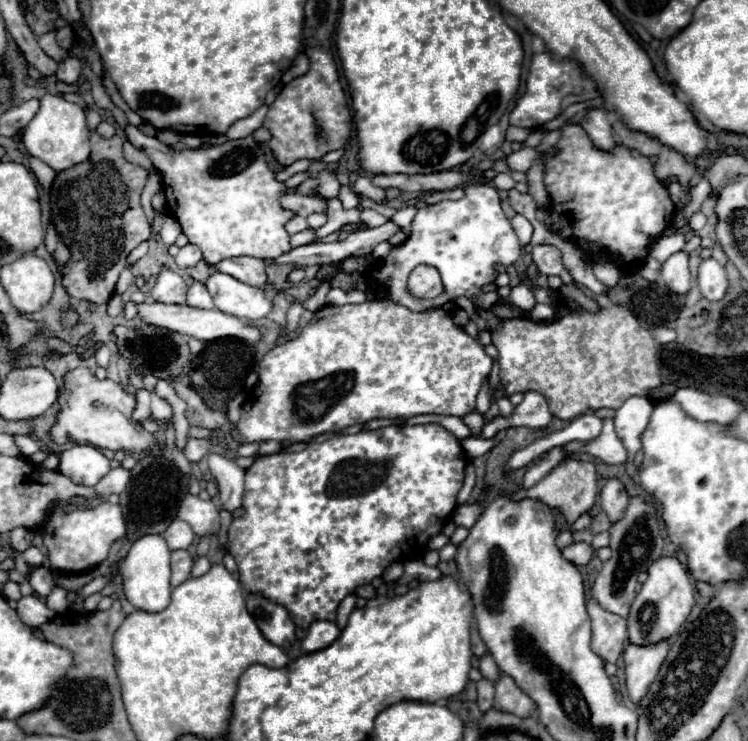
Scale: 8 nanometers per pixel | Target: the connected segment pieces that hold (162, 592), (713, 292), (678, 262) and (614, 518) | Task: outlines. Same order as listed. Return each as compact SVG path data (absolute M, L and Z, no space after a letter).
M143 536L131 546L131 550L125 556L119 572L123 576L125 598L135 606L135 610L161 612L169 606L169 600L171 600L169 554L171 552L169 552L163 536Z
M707 258L707 260L701 262L697 282L699 282L701 294L709 302L723 300L723 296L727 294L727 288L729 288L727 272L725 272L725 268L715 258Z
M677 252L667 262L663 262L663 268L661 268L663 282L677 296L687 296L691 290L691 274L689 274L687 260L689 260L689 256L685 252Z
M611 478L605 488L601 490L601 508L605 510L605 514L609 516L609 522L615 524L623 518L625 510L627 510L627 504L629 504L629 496L625 492L625 486L617 480L617 478Z

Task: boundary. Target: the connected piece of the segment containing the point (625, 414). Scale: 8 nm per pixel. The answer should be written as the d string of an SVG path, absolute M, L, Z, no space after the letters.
M633 396L615 414L615 430L629 452L629 462L641 450L639 432L643 432L643 428L647 426L651 412L653 412L653 402L649 398Z

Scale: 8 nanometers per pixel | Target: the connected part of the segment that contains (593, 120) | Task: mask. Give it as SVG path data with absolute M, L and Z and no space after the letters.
M601 108L591 110L587 114L587 118L581 122L581 126L597 150L609 152L617 146L617 140L613 136L613 128L611 128L611 120L605 118L605 110L601 110Z

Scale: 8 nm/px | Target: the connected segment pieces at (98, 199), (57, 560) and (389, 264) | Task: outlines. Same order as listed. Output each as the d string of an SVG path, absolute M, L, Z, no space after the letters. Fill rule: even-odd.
M91 132L89 160L59 172L49 192L51 212L61 240L63 226L69 226L65 242L71 248L71 258L61 272L63 288L71 298L87 300L91 304L109 302L129 252L151 238L151 226L139 204L139 196L147 182L147 170L127 162L121 146L123 138L117 134L105 140L97 132Z
M103 502L93 510L79 510L79 508L73 508L69 512L57 510L45 520L41 532L53 568L65 572L85 572L107 560L111 544L125 536L127 526L125 526L125 516L121 512L121 506Z
M467 184L465 196L461 200L443 200L439 204L421 208L411 228L413 234L401 246L395 246L389 252L373 278L387 288L389 300L399 302L413 312L443 306L457 296L475 300L481 294L481 286L495 280L497 264L509 266L521 256L519 238L501 210L501 200L493 184ZM419 264L429 264L439 270L443 292L437 298L415 298L409 294L407 278Z

